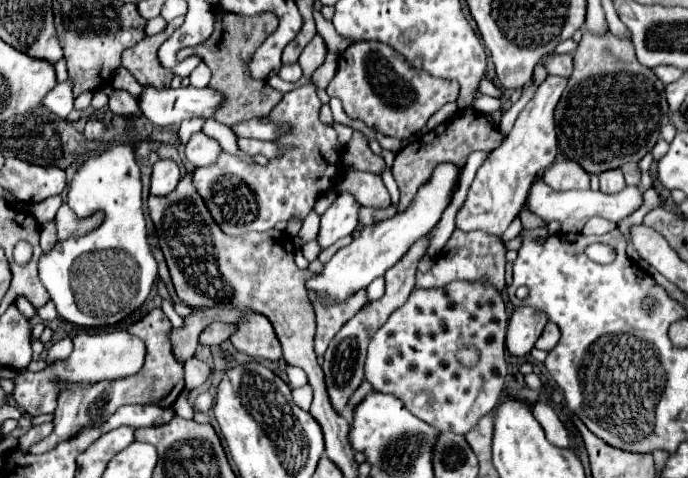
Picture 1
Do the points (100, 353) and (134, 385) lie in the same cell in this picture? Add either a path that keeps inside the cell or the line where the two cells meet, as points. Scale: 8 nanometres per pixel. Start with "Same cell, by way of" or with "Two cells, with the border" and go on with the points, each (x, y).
Two cells, with the border (62, 392), (71, 384), (91, 385), (104, 379), (121, 379), (122, 377), (138, 373), (145, 363), (145, 343), (139, 337), (130, 335), (127, 331)

